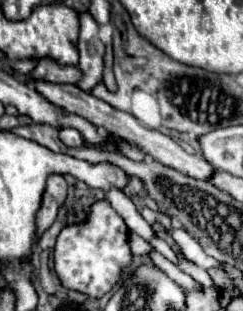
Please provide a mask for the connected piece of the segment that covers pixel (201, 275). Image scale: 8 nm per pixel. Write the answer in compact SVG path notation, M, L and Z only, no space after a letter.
M177 256L179 260L178 267L184 271L185 273L189 274L194 280L199 282L205 287L213 287L215 286L215 283L213 282L212 278L208 274L208 272L196 264L193 264L191 262L188 262L186 259Z

